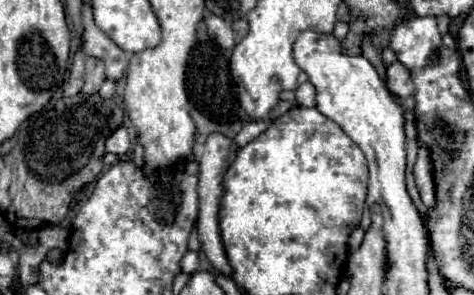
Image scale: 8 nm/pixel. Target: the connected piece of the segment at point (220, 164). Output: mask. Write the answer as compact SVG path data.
M211 133L205 141L205 151L199 159L199 185L197 185L197 191L199 191L199 221L197 221L197 233L199 233L199 241L201 241L201 249L205 253L205 257L209 259L209 263L223 275L229 275L233 273L229 261L227 261L227 255L225 255L225 249L223 249L223 241L221 241L221 231L219 231L219 209L221 209L221 195L223 195L223 177L229 169L229 165L235 161L235 155L237 155L239 147L225 135L221 133Z

